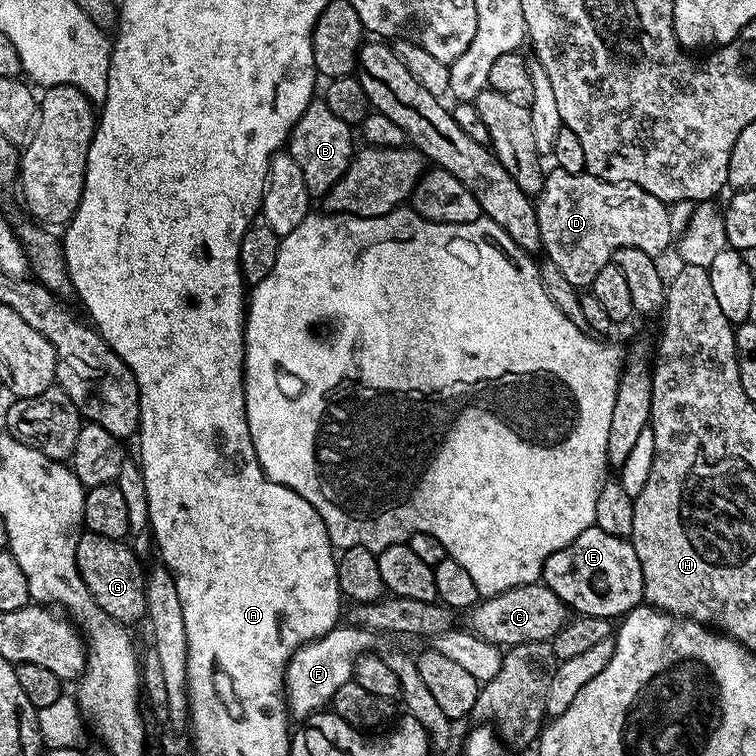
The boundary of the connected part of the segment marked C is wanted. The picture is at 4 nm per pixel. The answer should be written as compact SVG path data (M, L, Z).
M537 582L481 599L479 604L471 608L467 616L467 627L478 638L491 644L511 646L535 640L551 641L552 636L558 634L558 630L562 630L562 626L568 623L570 610L562 602L562 598L554 594L554 590L550 590L542 582Z

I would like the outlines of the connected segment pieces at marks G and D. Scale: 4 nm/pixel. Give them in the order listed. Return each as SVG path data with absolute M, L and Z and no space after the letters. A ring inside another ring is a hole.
M85 531L78 542L76 551L76 565L78 574L82 582L86 584L86 590L106 610L106 614L112 620L125 626L133 626L145 619L146 598L144 597L144 578L145 573L140 572L141 561L135 552L124 540L114 538L102 538L102 534L94 534Z
M553 167L545 175L544 186L535 201L543 255L558 266L563 277L579 290L591 286L598 270L612 263L612 256L620 248L646 250L646 254L659 257L660 252L667 250L668 243L673 243L674 233L670 228L669 205L663 204L656 196L659 195L655 191L637 184L611 184L596 176L576 175Z

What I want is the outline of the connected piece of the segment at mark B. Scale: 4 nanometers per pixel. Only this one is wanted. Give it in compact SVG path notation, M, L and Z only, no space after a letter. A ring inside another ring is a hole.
M313 98L298 118L294 130L288 135L286 151L294 158L294 162L298 162L298 170L302 170L309 197L323 198L332 189L334 182L346 174L354 155L352 132L354 136L353 125L335 116L322 98Z

